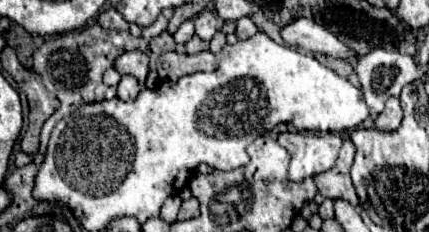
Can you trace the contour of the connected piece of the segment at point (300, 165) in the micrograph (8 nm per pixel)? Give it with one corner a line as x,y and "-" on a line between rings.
291,133
279,135
279,145
283,145
289,155
289,179
303,181
305,177
319,175
331,169
337,161
341,149
339,135
315,135
315,133

